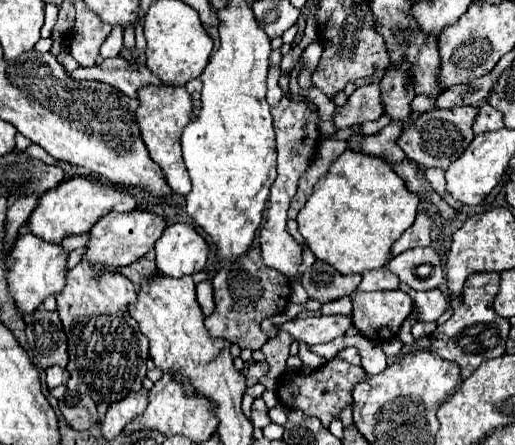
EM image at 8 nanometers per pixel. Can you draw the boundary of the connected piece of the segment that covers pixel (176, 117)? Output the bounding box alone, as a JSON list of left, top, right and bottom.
[136,84,192,196]

